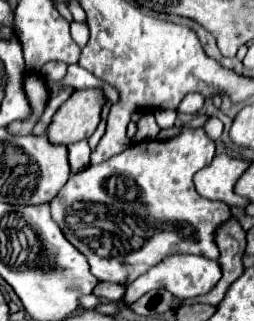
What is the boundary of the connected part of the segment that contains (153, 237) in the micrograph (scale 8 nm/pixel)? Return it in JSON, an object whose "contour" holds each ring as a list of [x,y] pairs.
{"contour":[[[184,128],[176,138],[168,138],[164,142],[134,142],[110,160],[98,166],[88,166],[86,170],[74,174],[56,194],[54,202],[50,202],[52,218],[64,232],[66,240],[84,252],[92,274],[104,282],[128,286],[128,282],[132,282],[136,276],[144,274],[148,268],[156,266],[160,260],[172,254],[198,254],[210,260],[218,260],[220,252],[213,239],[213,229],[218,230],[224,220],[232,220],[232,212],[224,202],[202,198],[192,182],[192,176],[212,162],[214,150],[214,140],[208,138],[204,128]]]}

